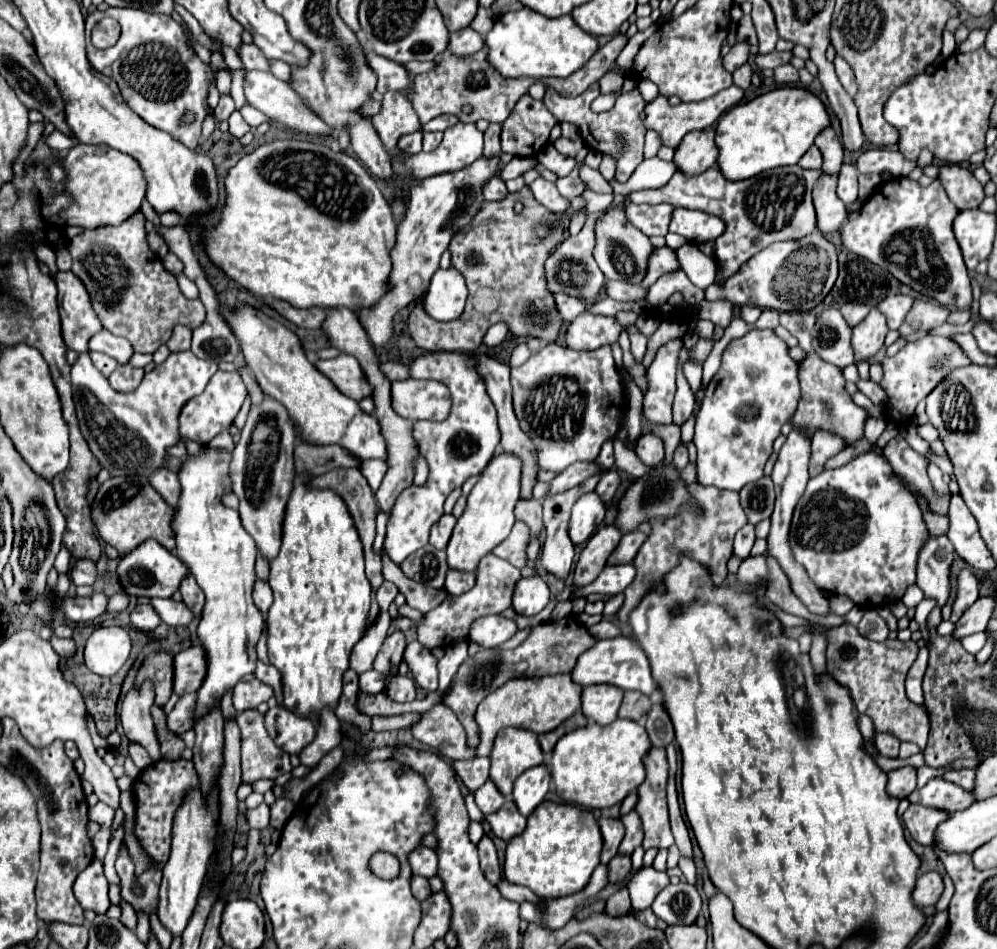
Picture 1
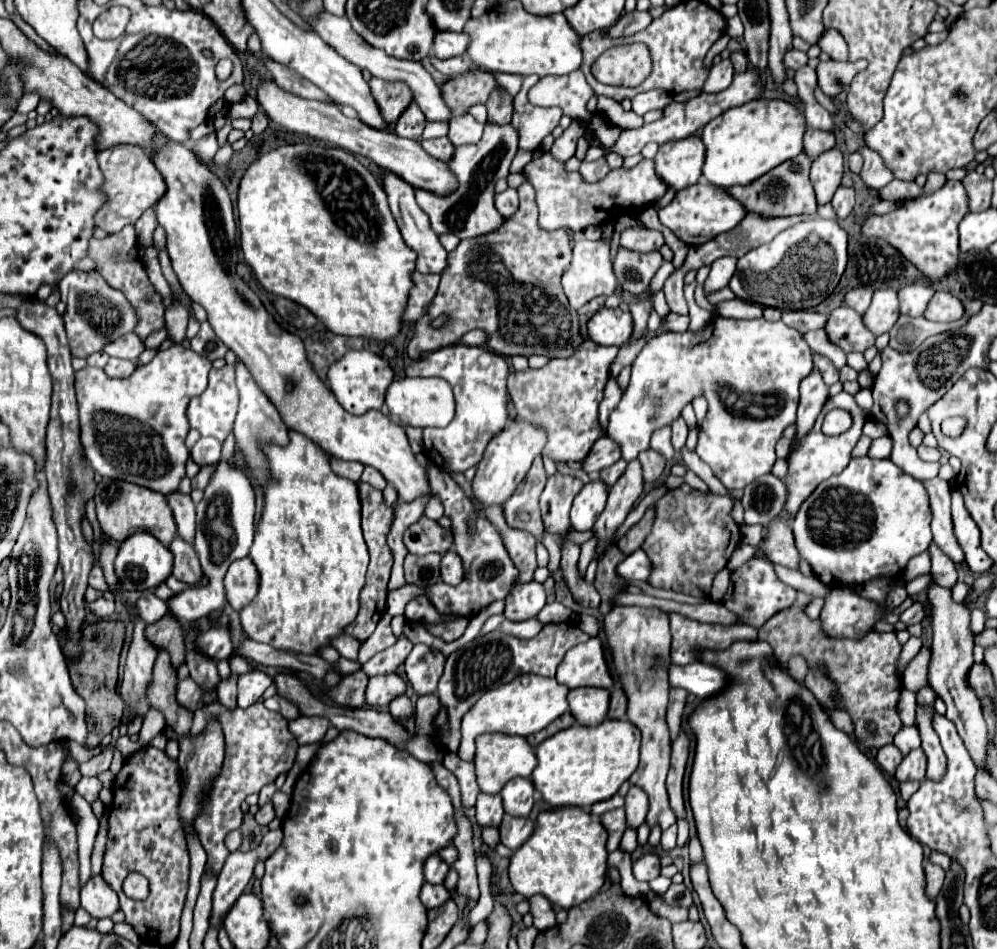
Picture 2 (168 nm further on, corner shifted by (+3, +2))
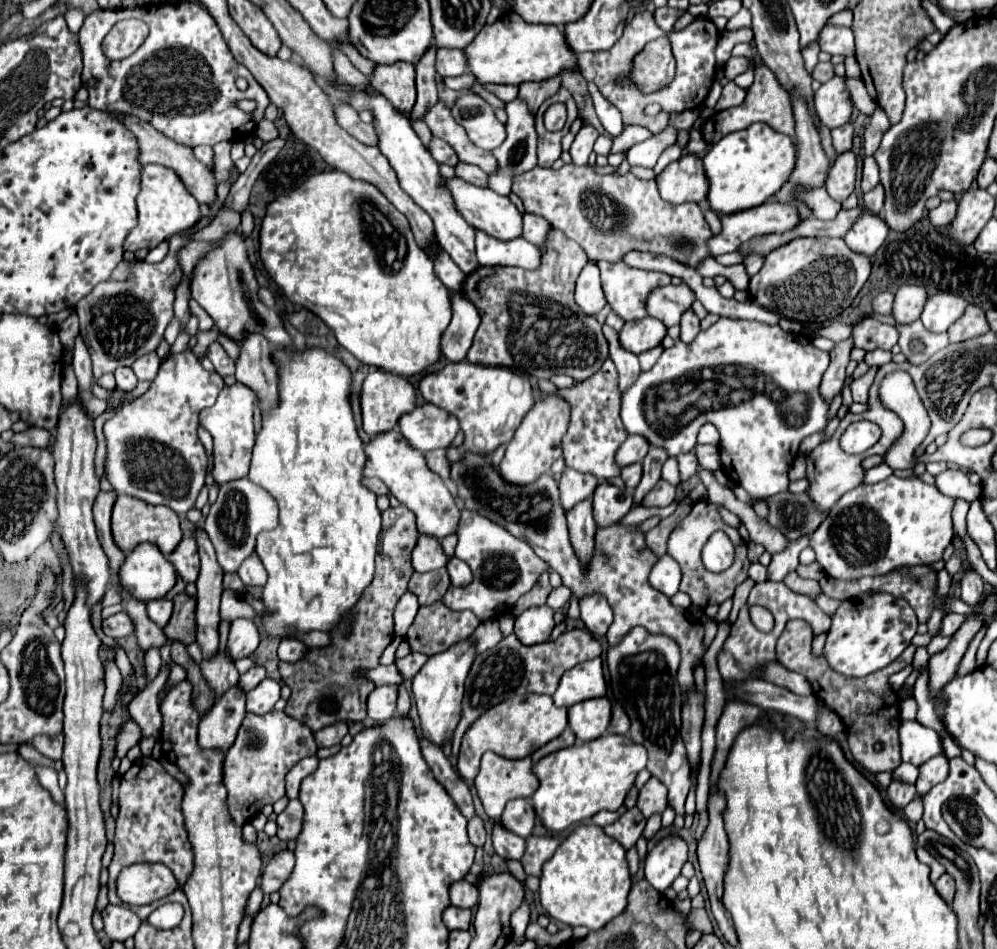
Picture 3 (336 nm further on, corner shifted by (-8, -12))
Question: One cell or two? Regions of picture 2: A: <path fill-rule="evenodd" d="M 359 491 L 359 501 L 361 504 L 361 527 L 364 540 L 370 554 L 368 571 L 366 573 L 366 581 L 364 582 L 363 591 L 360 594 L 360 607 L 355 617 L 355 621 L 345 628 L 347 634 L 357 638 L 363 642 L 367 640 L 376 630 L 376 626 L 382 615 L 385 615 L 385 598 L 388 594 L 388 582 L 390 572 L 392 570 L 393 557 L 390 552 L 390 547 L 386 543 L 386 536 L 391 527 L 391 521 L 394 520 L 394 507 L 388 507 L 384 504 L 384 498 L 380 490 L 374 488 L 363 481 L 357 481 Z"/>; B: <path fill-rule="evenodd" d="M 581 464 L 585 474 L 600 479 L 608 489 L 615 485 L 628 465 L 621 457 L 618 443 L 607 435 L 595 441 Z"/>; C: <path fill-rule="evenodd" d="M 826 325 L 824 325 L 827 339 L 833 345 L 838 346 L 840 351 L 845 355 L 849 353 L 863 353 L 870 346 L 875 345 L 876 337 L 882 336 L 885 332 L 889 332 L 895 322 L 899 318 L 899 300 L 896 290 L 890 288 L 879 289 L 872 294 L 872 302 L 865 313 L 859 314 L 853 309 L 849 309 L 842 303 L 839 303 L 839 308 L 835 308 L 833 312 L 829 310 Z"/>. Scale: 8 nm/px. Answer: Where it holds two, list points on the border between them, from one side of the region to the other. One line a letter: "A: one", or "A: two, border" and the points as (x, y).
A: one
B: two, border (622, 459), (619, 459), (613, 465), (608, 465), (596, 477)
C: two, border (862, 315), (862, 323), (876, 336)

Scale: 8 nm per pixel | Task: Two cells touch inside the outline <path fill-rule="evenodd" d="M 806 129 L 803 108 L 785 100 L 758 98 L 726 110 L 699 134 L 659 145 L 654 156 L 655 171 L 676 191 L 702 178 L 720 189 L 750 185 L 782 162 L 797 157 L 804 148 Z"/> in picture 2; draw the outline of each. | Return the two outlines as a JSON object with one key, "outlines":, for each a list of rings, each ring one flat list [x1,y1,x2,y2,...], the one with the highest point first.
{"outlines":[[[758,98,730,108,699,132,705,149,702,177,720,189,750,185,782,162,797,157,804,148,806,129,803,108,785,100]],[[699,134,659,145,654,156,655,171,676,191,697,184,703,178,704,151]]]}

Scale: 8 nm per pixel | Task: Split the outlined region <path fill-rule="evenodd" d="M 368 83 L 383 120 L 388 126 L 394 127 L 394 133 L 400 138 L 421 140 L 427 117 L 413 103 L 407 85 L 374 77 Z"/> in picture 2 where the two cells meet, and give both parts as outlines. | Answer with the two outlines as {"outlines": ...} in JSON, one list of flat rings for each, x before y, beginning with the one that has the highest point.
{"outlines":[[[374,77,368,83,383,120,394,127,404,110,413,103,409,88,403,82,385,82]],[[411,103,407,110,404,110,403,115,399,117,398,122,395,123,394,133,400,138,421,140,426,122,428,122,427,117,423,115,416,104]]]}

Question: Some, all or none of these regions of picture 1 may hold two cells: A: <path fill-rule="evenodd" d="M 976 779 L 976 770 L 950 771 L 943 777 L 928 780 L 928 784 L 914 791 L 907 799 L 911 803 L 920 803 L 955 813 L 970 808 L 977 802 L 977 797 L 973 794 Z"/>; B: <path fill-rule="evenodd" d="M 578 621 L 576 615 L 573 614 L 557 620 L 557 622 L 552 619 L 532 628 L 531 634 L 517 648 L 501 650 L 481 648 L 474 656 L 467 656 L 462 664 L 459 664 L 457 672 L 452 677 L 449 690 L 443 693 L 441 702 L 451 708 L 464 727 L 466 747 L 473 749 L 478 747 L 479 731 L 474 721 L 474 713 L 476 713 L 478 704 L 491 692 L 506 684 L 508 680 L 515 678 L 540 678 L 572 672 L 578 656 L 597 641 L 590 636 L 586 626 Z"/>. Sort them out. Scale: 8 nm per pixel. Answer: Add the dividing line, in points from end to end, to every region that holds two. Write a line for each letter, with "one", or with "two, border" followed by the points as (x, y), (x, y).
A: two, border (943, 777), (958, 784), (972, 791)
B: one

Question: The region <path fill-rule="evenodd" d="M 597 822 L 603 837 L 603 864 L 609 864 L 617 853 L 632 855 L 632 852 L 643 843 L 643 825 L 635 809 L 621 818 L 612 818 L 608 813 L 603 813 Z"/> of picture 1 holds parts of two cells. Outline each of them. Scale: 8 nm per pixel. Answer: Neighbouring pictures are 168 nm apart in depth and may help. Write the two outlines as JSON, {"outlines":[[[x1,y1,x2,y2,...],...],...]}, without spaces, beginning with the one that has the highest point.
{"outlines":[[[635,809,621,817,625,826,625,835,620,843,618,853,632,855,632,852,643,843,643,825,638,812]],[[603,813,597,822,603,837,601,862,609,864,618,853,620,843,624,839,625,826,621,818,612,818,608,813]]]}

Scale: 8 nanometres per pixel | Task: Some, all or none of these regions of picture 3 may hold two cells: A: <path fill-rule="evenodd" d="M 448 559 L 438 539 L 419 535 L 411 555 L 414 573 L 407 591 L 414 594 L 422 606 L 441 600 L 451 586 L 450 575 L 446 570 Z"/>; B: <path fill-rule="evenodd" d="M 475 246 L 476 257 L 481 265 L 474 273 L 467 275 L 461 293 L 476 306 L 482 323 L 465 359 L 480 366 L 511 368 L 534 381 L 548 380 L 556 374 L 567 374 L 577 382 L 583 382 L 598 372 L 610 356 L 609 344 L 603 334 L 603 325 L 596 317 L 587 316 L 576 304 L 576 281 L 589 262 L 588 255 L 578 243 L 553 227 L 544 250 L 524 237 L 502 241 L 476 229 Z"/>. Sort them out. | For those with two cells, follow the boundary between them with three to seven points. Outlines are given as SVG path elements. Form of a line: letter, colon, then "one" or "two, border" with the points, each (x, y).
A: two, border (445, 567), (437, 567), (424, 572), (414, 571)
B: two, border (544, 250), (538, 266), (532, 270), (511, 265), (481, 265)

